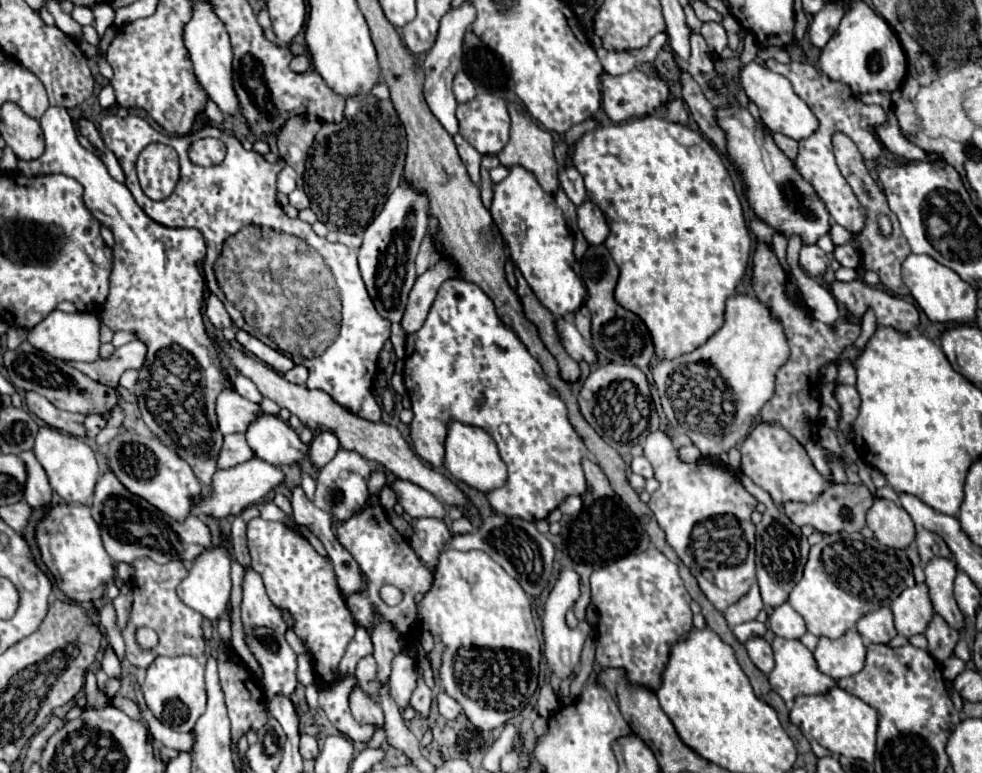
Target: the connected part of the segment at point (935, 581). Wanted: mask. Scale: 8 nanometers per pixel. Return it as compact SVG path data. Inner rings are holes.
M932 558L926 568L926 586L934 610L956 630L964 632L964 616L954 600L952 584L956 578L956 562L952 558Z

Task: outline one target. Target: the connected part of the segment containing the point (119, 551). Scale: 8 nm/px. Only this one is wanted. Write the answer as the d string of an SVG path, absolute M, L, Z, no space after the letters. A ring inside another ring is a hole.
M110 470L98 478L98 484L94 488L92 516L100 526L104 548L116 564L118 562L130 564L132 560L142 556L148 556L160 564L176 558L194 562L202 552L214 548L210 528L198 516L192 514L182 524L168 518L164 512L156 510L152 504L124 488L124 484L120 484L116 474Z

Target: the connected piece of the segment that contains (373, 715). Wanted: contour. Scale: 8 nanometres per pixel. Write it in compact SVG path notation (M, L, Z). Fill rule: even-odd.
M360 688L352 690L350 708L352 708L352 716L356 718L358 724L372 724L378 728L384 726L384 712L382 712L380 704L374 702L372 698L368 698L364 690L360 690Z

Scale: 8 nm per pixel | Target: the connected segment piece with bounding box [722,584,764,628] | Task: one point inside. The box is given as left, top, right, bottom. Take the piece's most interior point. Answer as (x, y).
(747, 608)

